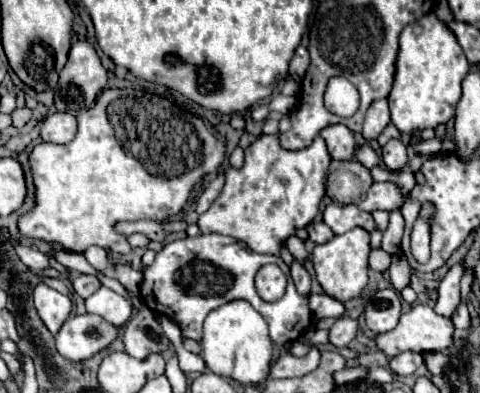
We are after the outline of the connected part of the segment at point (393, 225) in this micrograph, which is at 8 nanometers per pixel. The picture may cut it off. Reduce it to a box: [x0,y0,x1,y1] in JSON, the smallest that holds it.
[383,211,403,255]

